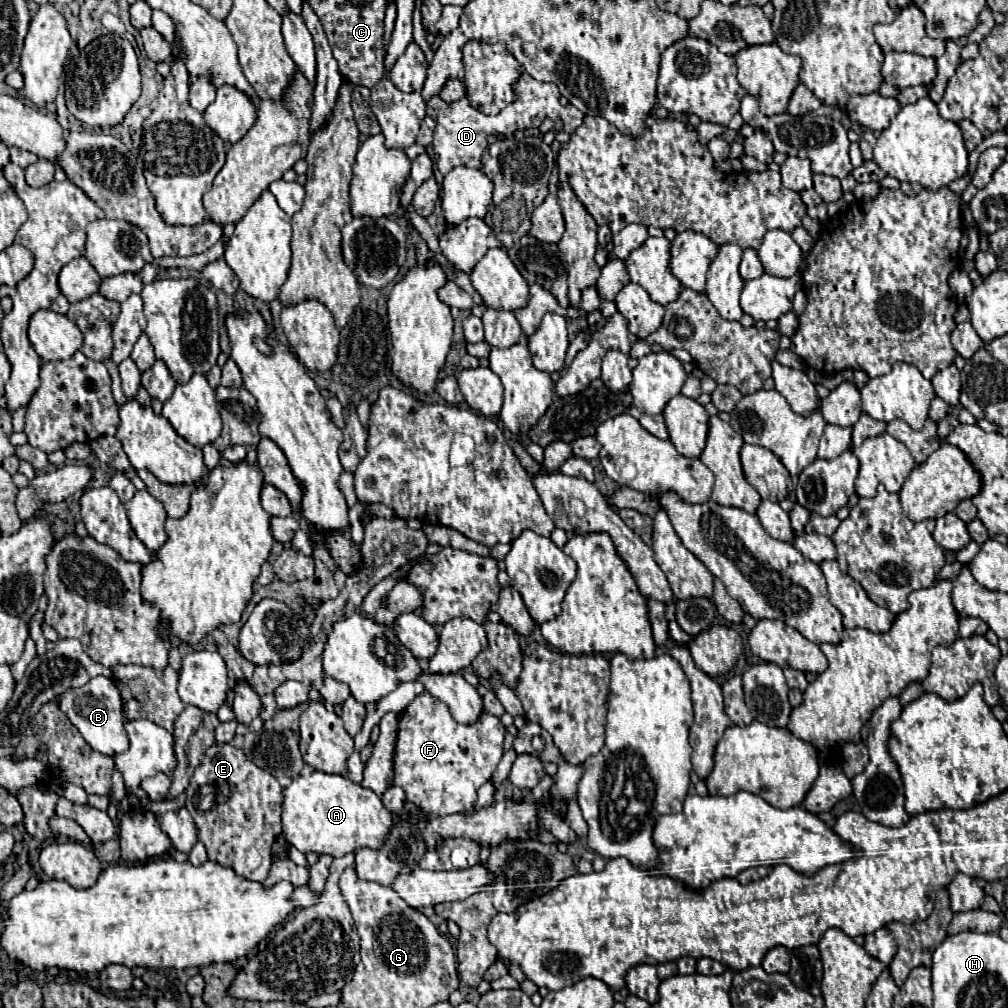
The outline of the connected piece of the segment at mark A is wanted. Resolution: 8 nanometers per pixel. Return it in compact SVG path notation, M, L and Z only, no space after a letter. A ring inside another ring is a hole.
M303 772L285 788L283 800L283 834L291 846L301 852L329 854L341 858L359 848L383 848L389 832L399 816L391 814L381 798L361 784L351 782L339 774Z

